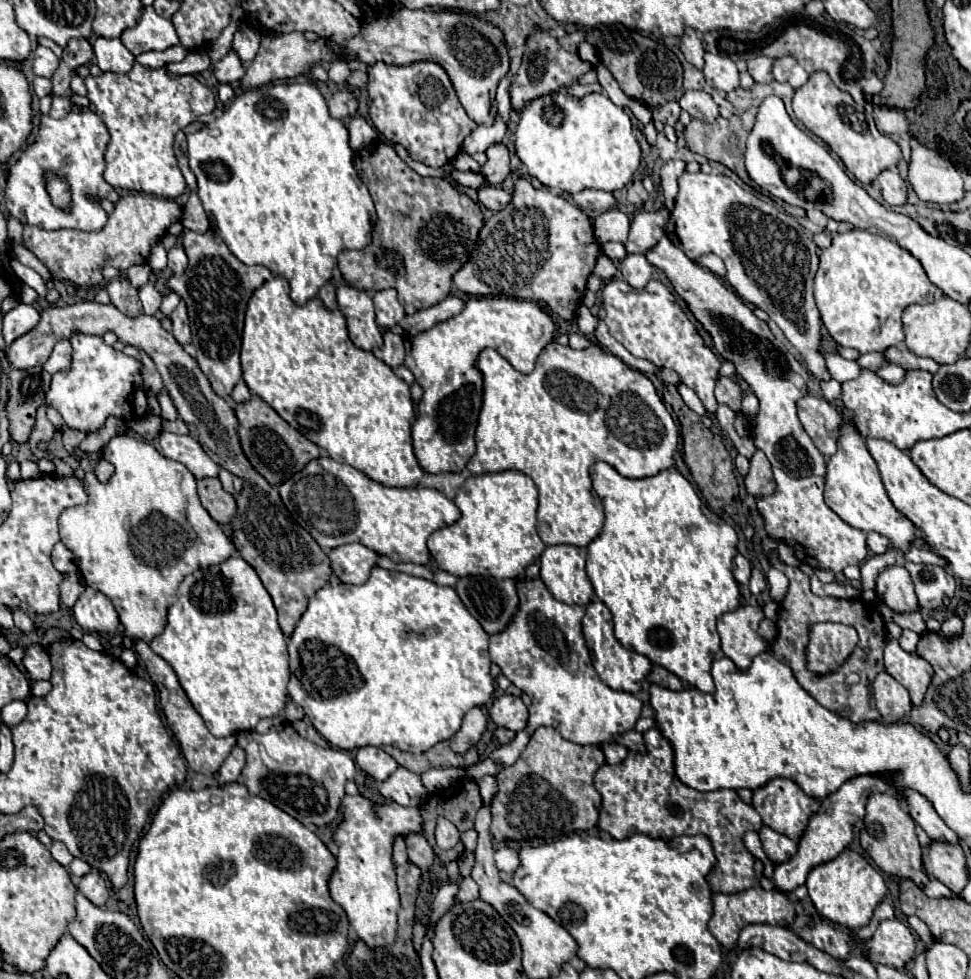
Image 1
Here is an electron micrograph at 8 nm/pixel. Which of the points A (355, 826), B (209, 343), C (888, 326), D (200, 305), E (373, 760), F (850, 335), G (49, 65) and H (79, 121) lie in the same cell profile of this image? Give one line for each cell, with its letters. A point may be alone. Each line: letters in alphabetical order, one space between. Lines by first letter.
A
B D
C F
E
G
H

